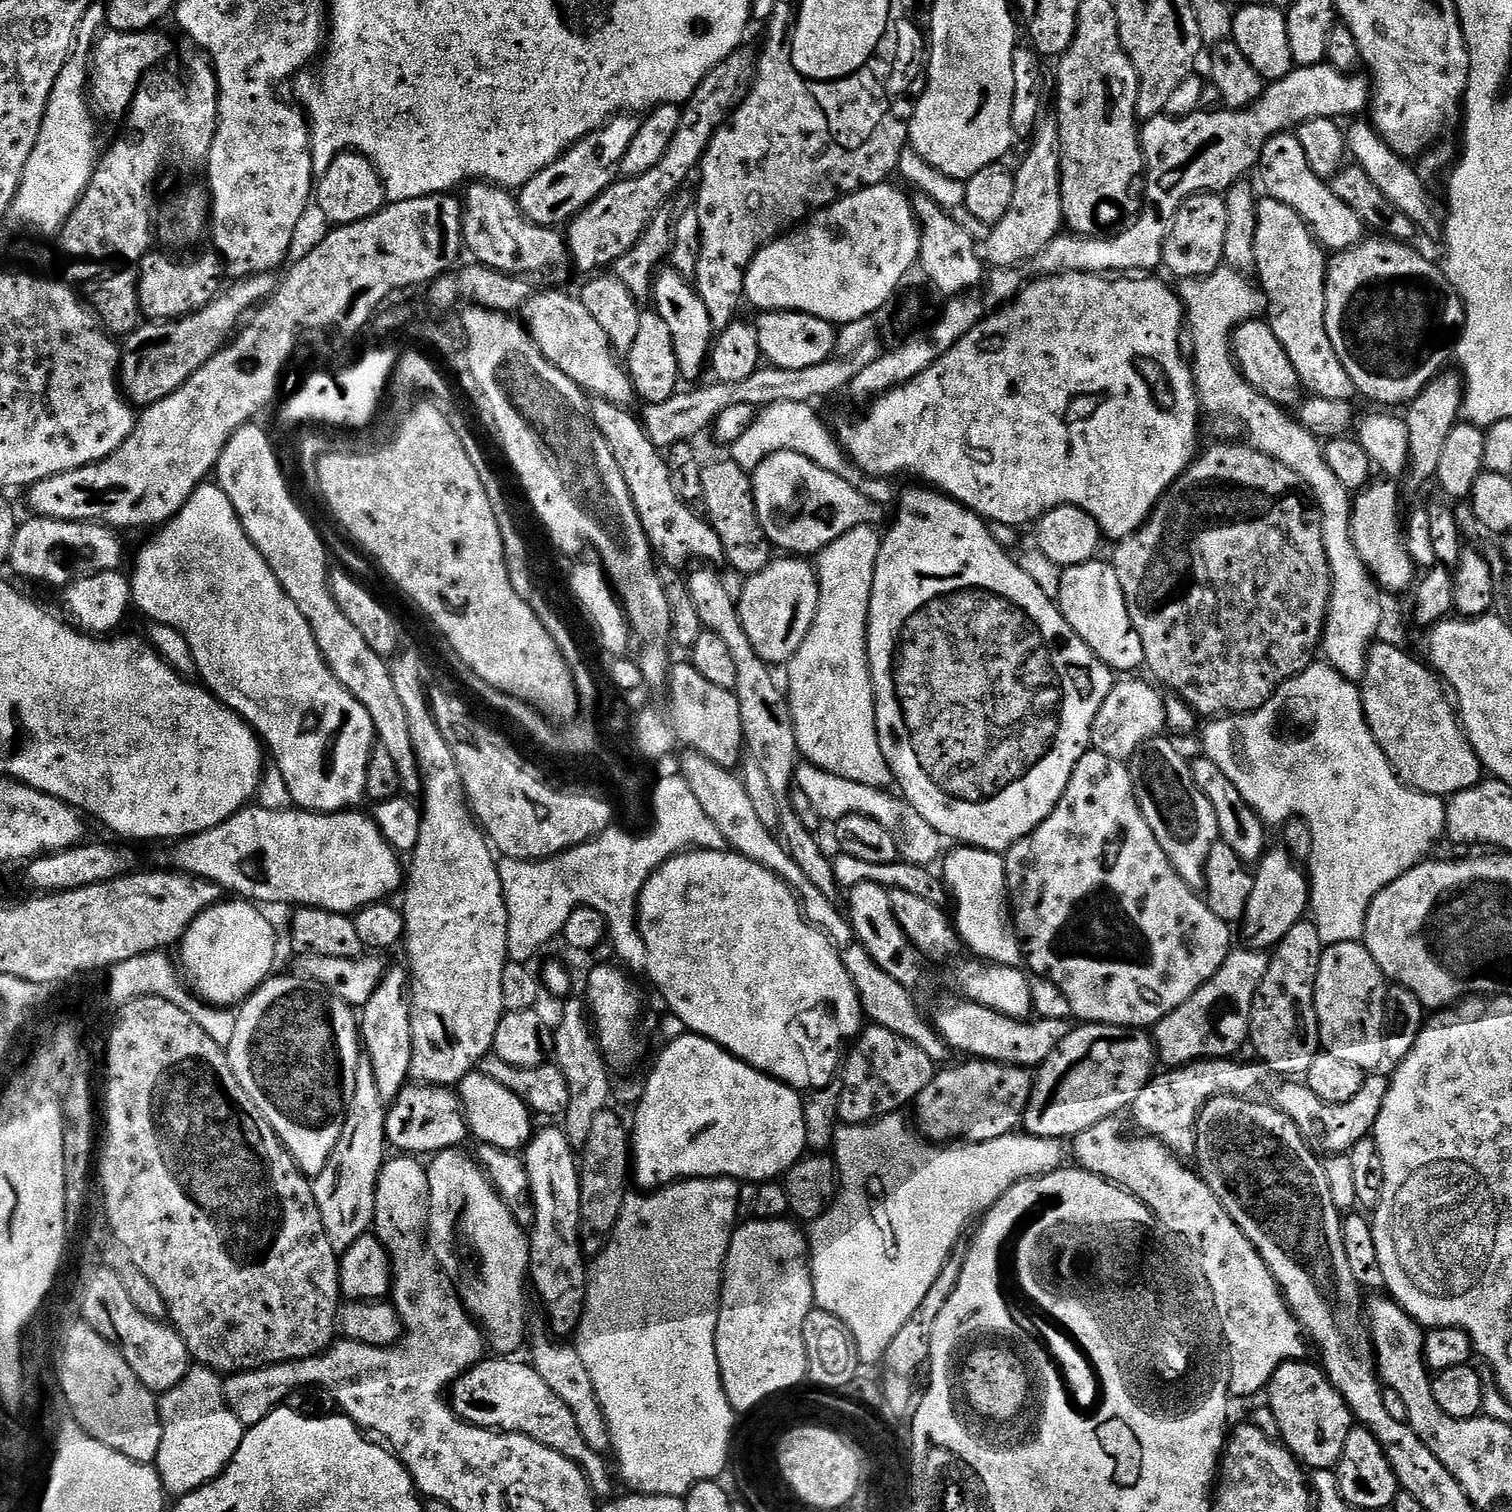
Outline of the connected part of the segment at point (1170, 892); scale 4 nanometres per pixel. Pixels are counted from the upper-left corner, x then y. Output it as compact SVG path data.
M1089 750L1084 753L1084 757L1074 766L1074 774L1062 798L1056 803L1056 809L1031 834L1008 849L1004 856L1004 869L1008 879L1010 911L1016 925L1016 935L1020 937L1024 949L1027 967L1032 967L1037 977L1054 982L1058 990L1066 994L1066 1002L1070 1002L1072 1016L1078 1018L1077 1021L1141 1030L1155 1026L1159 1020L1166 1018L1166 1014L1190 999L1207 980L1211 980L1222 962L1226 962L1228 953L1233 951L1233 929L1222 922L1214 910L1210 910L1207 899L1197 889L1189 886L1176 873L1170 858L1166 858L1162 846L1158 846L1158 838L1154 838L1154 830L1150 830L1136 801L1131 767L1125 761L1115 760L1101 752Z

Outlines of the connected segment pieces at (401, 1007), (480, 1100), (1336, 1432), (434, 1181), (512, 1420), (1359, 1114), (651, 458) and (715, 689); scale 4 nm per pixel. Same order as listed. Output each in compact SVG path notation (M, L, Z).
M389 967L385 971L384 981L359 1013L358 1027L366 1059L374 1066L378 1094L385 1102L391 1102L404 1090L412 1075L412 1005L407 967Z
M473 1070L460 1081L458 1095L464 1106L464 1116L468 1119L468 1131L473 1137L477 1136L480 1144L493 1144L495 1148L515 1153L523 1149L533 1137L534 1116L528 1105L518 1098L518 1094L494 1082L494 1078L486 1078L479 1070Z
M1289 1362L1278 1366L1266 1389L1266 1407L1278 1422L1284 1447L1308 1470L1332 1470L1344 1453L1344 1443L1354 1427L1348 1404L1324 1374L1323 1367L1309 1362Z
M436 1154L431 1157L432 1165L429 1163L427 1165L426 1171L428 1173L428 1194L430 1197L430 1207L426 1212L426 1243L428 1245L428 1249L434 1254L436 1261L440 1264L440 1268L444 1271L444 1273L450 1277L456 1278L458 1277L458 1265L456 1264L456 1259L452 1256L452 1220L454 1219L454 1214L457 1210L462 1210L463 1208L466 1210L466 1215L464 1215L464 1221L467 1222L469 1230L472 1231L473 1238L476 1239L476 1245L480 1247L480 1256L484 1256L484 1280L471 1280L470 1278L463 1278L462 1283L458 1288L458 1295L461 1300L464 1302L465 1308L468 1309L469 1312L472 1313L473 1317L482 1325L483 1331L486 1333L486 1340L489 1345L492 1344L497 1348L497 1353L500 1354L516 1354L520 1347L525 1347L526 1344L526 1324L524 1328L524 1284L526 1288L526 1281L530 1276L530 1269L524 1264L524 1243L529 1241L530 1236L527 1231L524 1232L520 1229L520 1224L517 1217L514 1213L508 1209L507 1204L505 1204L503 1198L496 1192L496 1189L493 1188L491 1180L488 1179L484 1174L484 1169L480 1167L479 1163L475 1159L469 1158L467 1160L464 1156L456 1156L460 1154Z
M485 1358L472 1368L461 1372L450 1385L450 1407L461 1420L479 1428L491 1428L498 1432L517 1432L523 1436L542 1442L542 1446L550 1446L563 1456L580 1465L584 1475L591 1484L597 1497L611 1497L612 1476L608 1473L608 1464L597 1449L589 1446L582 1438L582 1430L578 1430L578 1422L574 1414L570 1414L570 1406L546 1386L542 1374L532 1368L531 1363L524 1364L520 1358Z
M1380 1074L1365 1075L1364 1084L1360 1088L1358 1094L1354 1094L1354 1098L1350 1098L1341 1104L1328 1104L1322 1098L1318 1098L1318 1094L1314 1094L1314 1090L1308 1088L1304 1082L1280 1082L1284 1084L1276 1084L1272 1088L1271 1103L1281 1108L1283 1112L1292 1119L1298 1126L1298 1130L1304 1135L1308 1145L1312 1147L1313 1152L1317 1154L1347 1154L1351 1152L1355 1144L1359 1142L1363 1136L1369 1135L1375 1129L1376 1119L1382 1110L1382 1102L1388 1093L1389 1077L1376 1076Z
M599 398L593 399L590 404L592 421L598 426L598 430L602 430L602 438L606 438L610 450L614 450L614 462L618 462L618 470L622 470L626 486L630 486L630 494L642 518L648 541L652 543L653 553L661 557L664 555L668 560L692 559L696 560L692 562L703 562L708 566L720 566L720 563L723 565L726 555L722 538L699 511L695 512L695 507L677 496L671 485L669 461L649 438L641 417L628 411L632 410L623 404Z
M684 662L684 664L677 663L670 672L670 689L672 688L672 724L676 727L676 732L685 740L689 749L695 750L702 753L706 758L710 758L716 764L720 764L723 768L729 770L735 769L741 763L740 752L742 756L742 749L744 748L744 731L742 730L742 714L738 710L738 698L736 697L735 691L723 688L722 686L716 686L714 682L710 682L705 676L700 673L697 668L692 667L691 663Z

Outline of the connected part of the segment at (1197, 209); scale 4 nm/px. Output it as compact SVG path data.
M1201 192L1188 197L1176 212L1168 228L1168 237L1164 239L1163 267L1169 268L1180 280L1197 280L1199 276L1214 274L1224 264L1226 246L1226 202L1224 196L1215 192Z

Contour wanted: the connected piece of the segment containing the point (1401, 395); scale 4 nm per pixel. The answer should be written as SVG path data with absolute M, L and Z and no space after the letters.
M1365 238L1359 244L1355 244L1353 248L1346 248L1342 252L1337 252L1328 260L1328 277L1324 283L1324 297L1326 298L1324 325L1326 326L1326 334L1330 334L1330 342L1334 346L1334 354L1338 354L1342 366L1350 374L1357 393L1361 397L1364 395L1368 400L1377 400L1380 403L1377 405L1380 406L1392 406L1388 404L1402 404L1404 406L1413 401L1441 371L1440 363L1444 360L1444 343L1448 339L1451 341L1454 333L1463 325L1464 304L1460 300L1460 295L1457 294L1452 283L1448 280L1447 271L1441 265L1439 268L1434 261L1427 260L1422 253L1415 252L1411 243L1391 238L1372 239L1376 240Z

